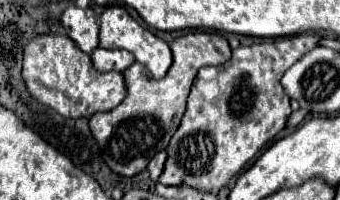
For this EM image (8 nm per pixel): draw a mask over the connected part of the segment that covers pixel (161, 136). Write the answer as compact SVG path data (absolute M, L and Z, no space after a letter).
M209 31L183 35L171 43L171 49L173 65L163 79L157 81L153 77L147 77L143 71L139 71L139 63L133 63L127 71L123 71L127 95L121 105L107 113L95 113L89 119L91 133L103 153L103 161L119 175L133 177L141 173L147 167L149 159L167 147L185 113L185 101L197 69L205 65L225 63L231 57L227 39Z

